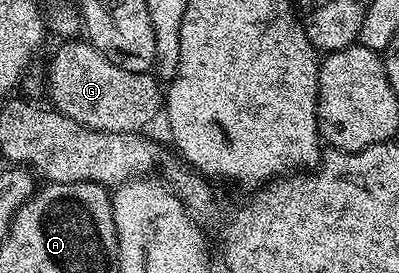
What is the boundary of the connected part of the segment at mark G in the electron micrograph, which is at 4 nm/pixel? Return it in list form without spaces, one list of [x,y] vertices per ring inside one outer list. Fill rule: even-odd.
[[[66,41],[54,55],[48,75],[48,95],[53,110],[75,119],[80,125],[108,133],[138,133],[164,107],[164,87],[153,74],[137,75],[120,69],[89,41]]]

